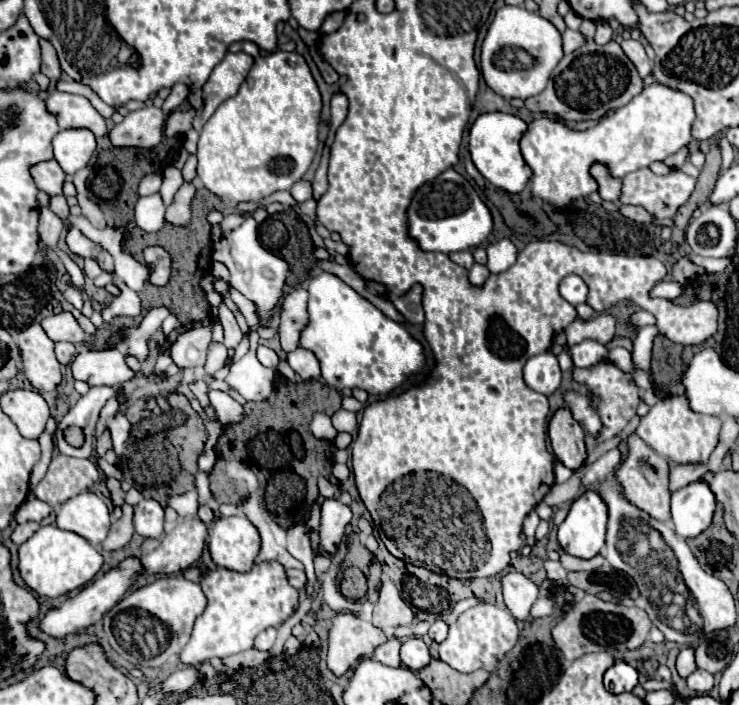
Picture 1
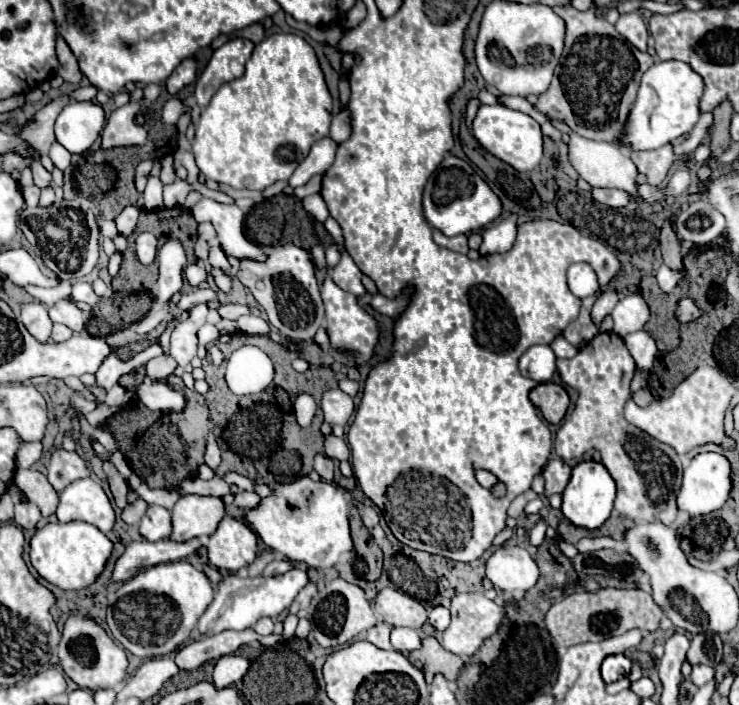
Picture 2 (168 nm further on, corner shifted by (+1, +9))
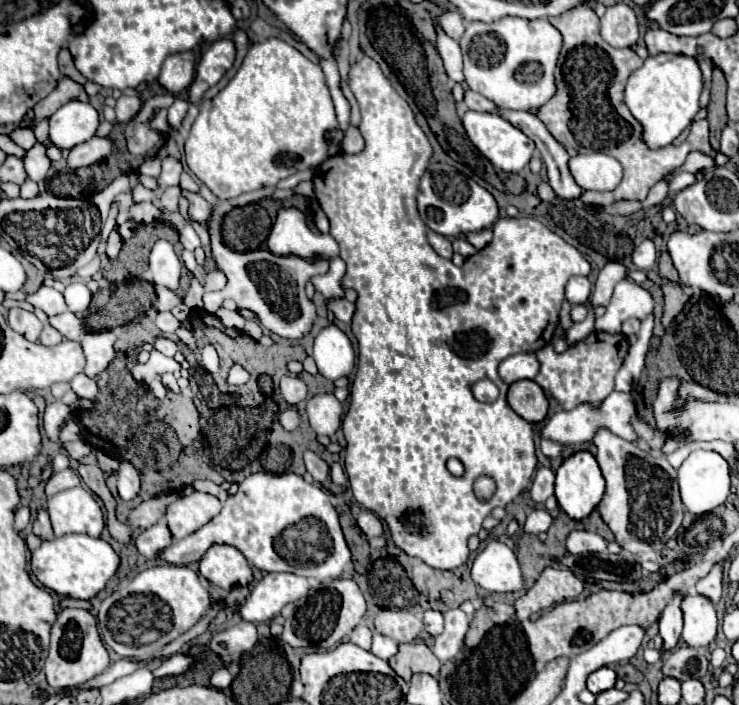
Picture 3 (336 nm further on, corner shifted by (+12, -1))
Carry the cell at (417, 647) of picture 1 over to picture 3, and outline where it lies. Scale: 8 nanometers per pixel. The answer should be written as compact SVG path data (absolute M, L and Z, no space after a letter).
M374 633L374 637L372 637L372 649L370 649L370 651L372 651L376 657L388 661L392 655L396 655L398 643L392 641L392 639L388 639L388 637L384 637L384 635L380 635L380 633Z

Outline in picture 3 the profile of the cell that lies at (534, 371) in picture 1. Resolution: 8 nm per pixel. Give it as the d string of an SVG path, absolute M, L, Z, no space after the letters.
M518 353L518 355L510 355L500 363L498 375L504 383L510 385L520 379L534 379L538 369L540 369L540 363L534 357L534 353Z

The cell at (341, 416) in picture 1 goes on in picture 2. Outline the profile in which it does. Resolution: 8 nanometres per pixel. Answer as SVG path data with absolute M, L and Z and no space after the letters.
M331 389L323 393L321 409L329 425L345 425L351 419L355 405L347 393L343 393L341 389Z

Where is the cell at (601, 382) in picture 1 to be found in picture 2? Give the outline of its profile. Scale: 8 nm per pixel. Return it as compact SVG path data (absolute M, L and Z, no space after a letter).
M599 333L583 349L579 349L579 353L573 359L557 359L557 371L565 385L579 391L579 399L575 403L575 409L561 421L561 427L555 437L555 453L563 461L573 461L579 459L579 447L595 447L603 457L605 469L617 483L615 509L637 521L661 521L665 525L671 525L677 517L675 497L681 487L681 475L683 475L681 457L669 445L653 439L651 435L631 425L623 417L623 407L633 395L631 381L635 375L635 361L629 355L623 339L617 337L615 333Z

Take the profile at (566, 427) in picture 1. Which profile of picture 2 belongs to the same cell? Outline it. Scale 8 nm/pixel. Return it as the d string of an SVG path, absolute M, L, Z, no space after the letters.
M543 383L531 391L531 401L537 403L541 415L549 423L561 423L569 411L569 395L561 385Z

